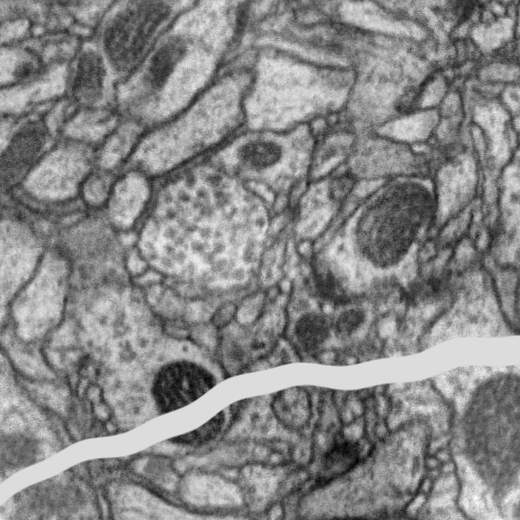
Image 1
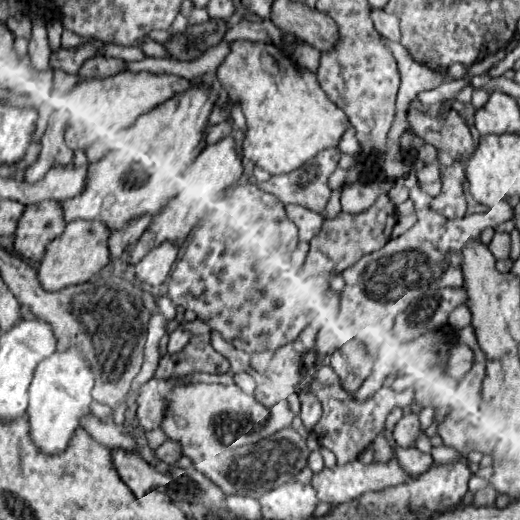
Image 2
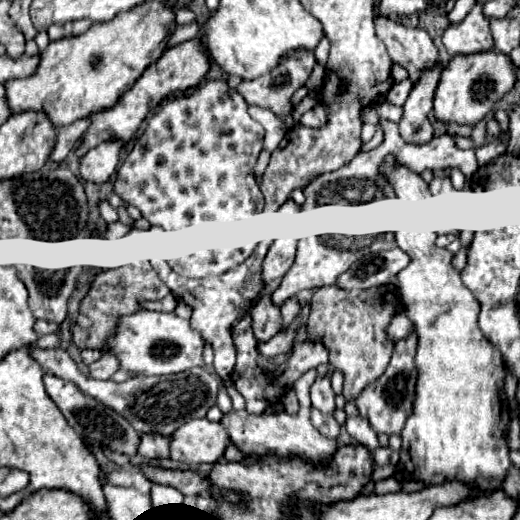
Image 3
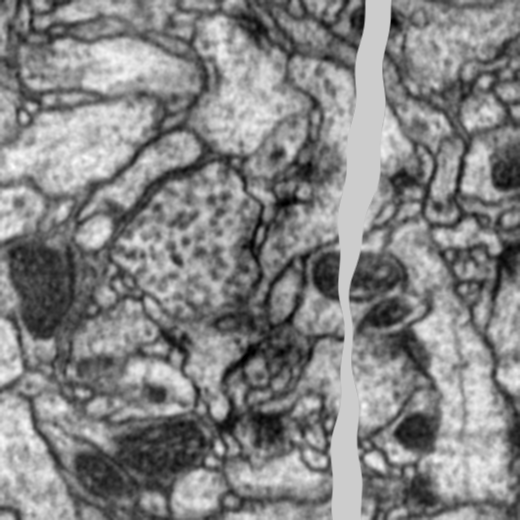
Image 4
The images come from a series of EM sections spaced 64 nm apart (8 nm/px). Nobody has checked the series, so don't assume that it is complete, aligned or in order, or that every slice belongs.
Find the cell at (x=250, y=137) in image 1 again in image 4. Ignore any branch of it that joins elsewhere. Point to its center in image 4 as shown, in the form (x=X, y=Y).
(x=282, y=148)

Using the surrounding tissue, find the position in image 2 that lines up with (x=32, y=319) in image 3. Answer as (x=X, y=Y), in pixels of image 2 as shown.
(x=98, y=405)

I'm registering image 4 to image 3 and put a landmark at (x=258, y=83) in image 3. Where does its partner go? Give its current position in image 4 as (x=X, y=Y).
(x=255, y=162)

